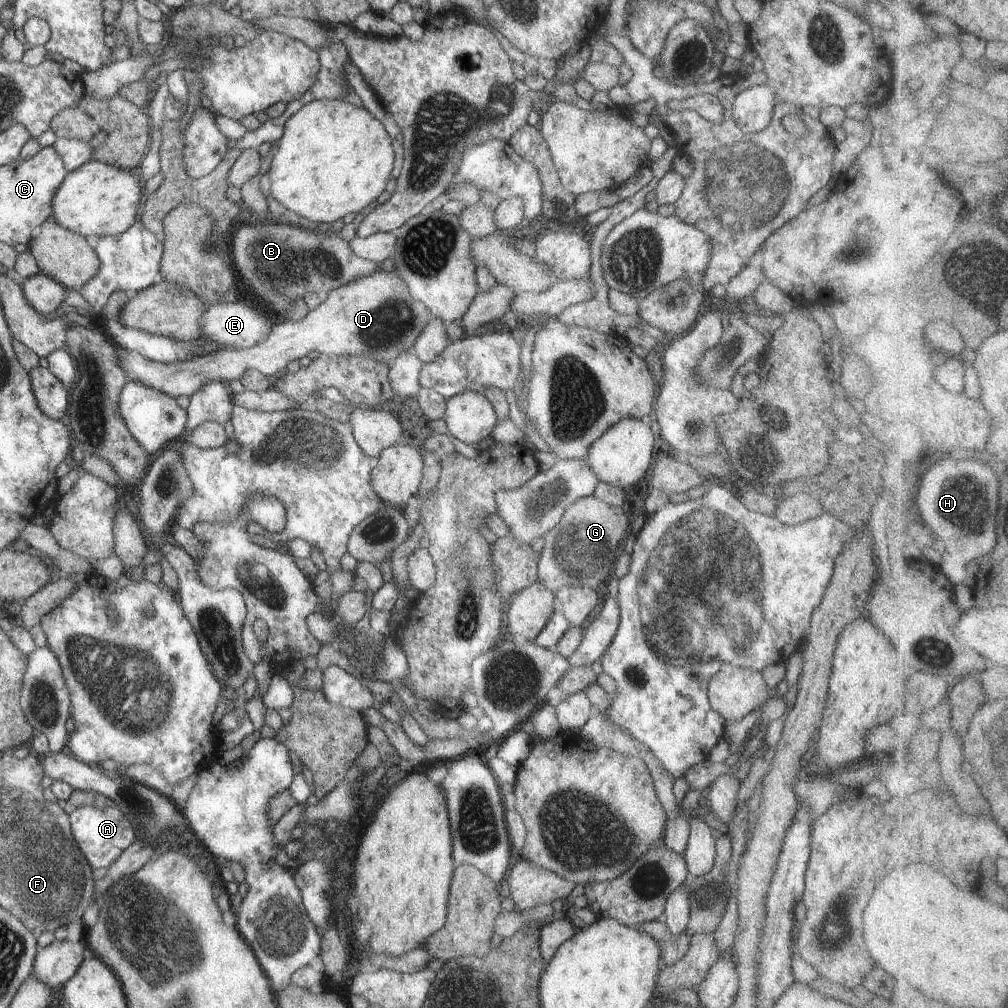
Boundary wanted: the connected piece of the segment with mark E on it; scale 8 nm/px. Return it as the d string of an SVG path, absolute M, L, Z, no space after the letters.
M232 302L232 304L219 303L218 306L206 306L199 316L199 327L201 330L200 342L214 340L216 344L230 346L230 348L247 349L264 340L271 331L270 320L252 308L246 302Z

